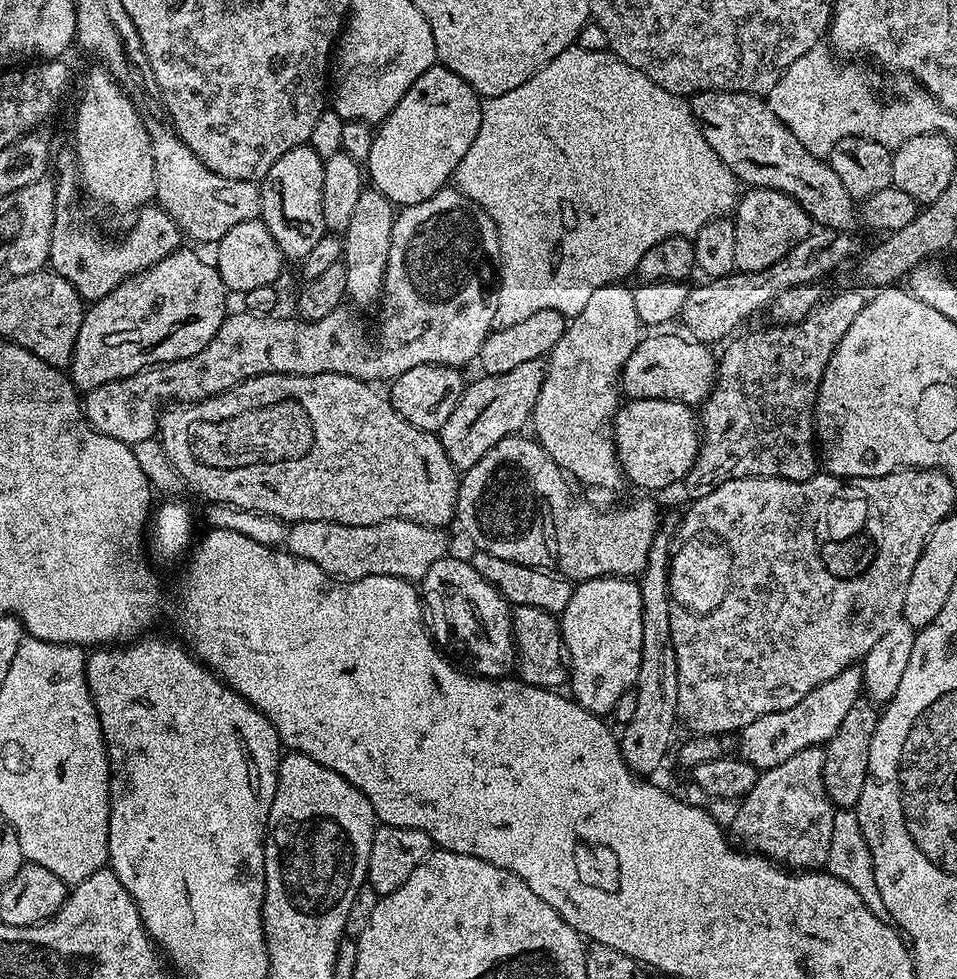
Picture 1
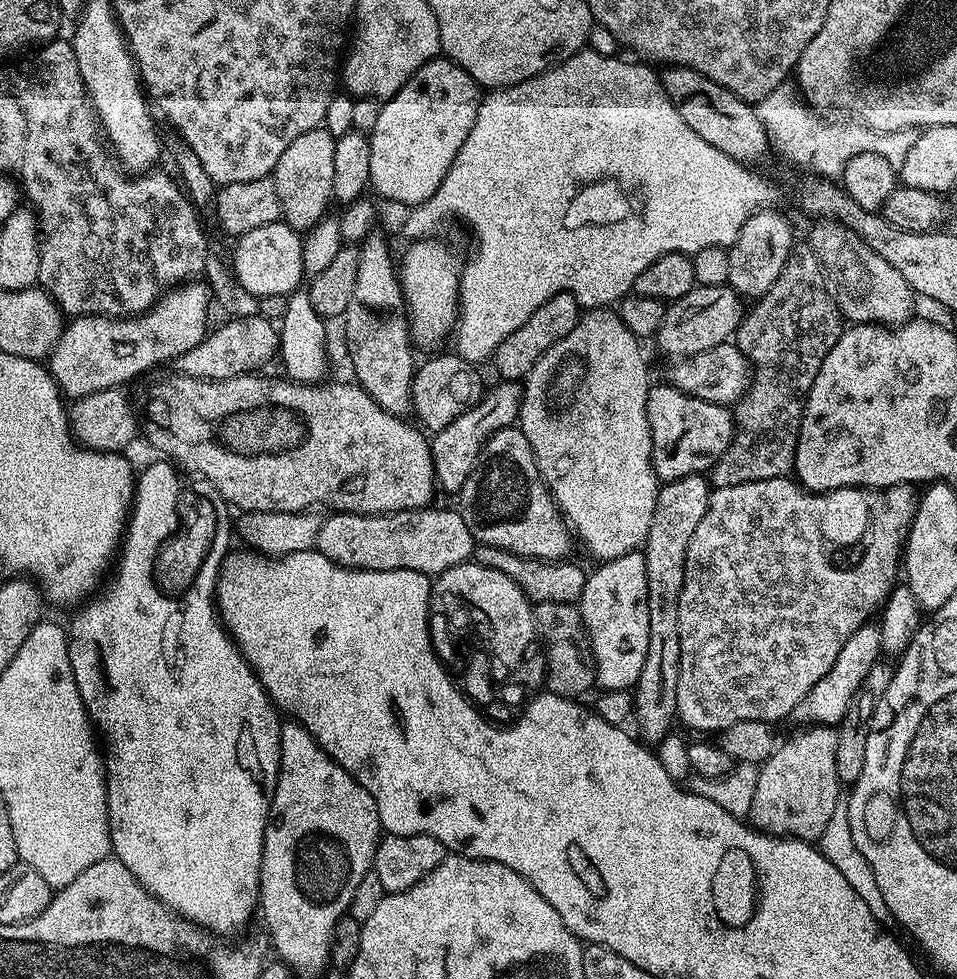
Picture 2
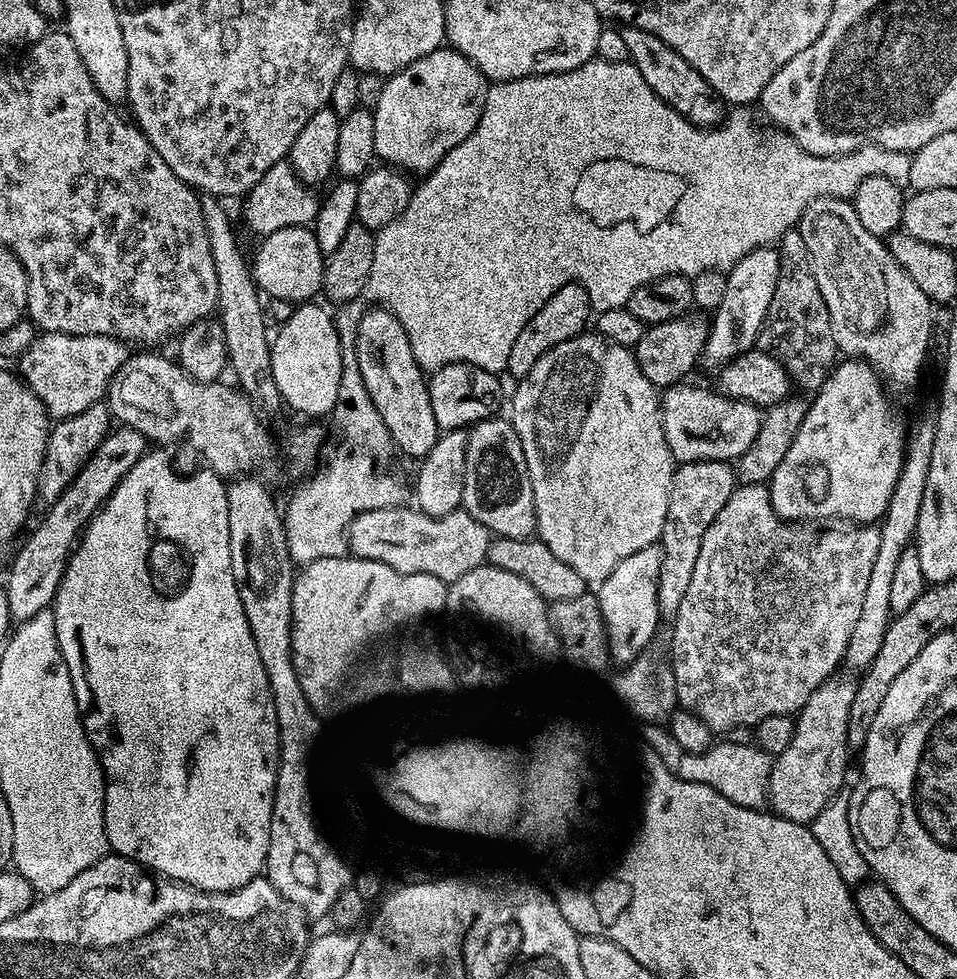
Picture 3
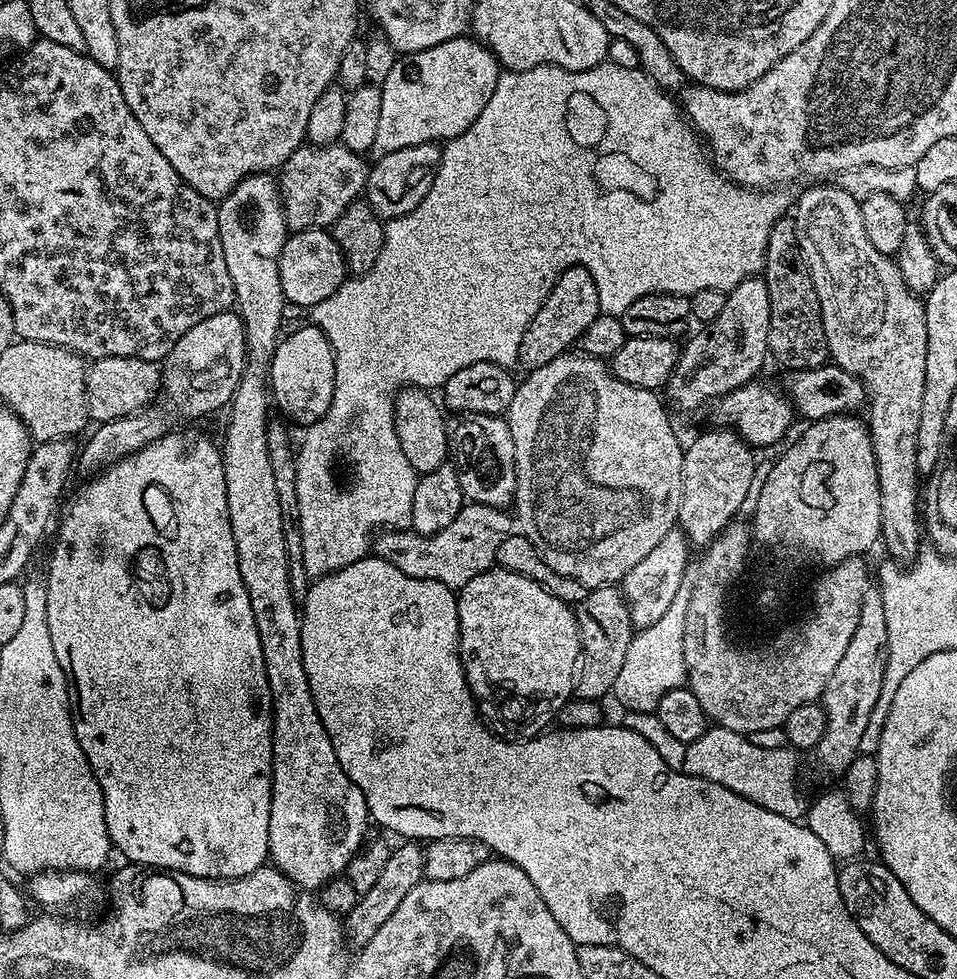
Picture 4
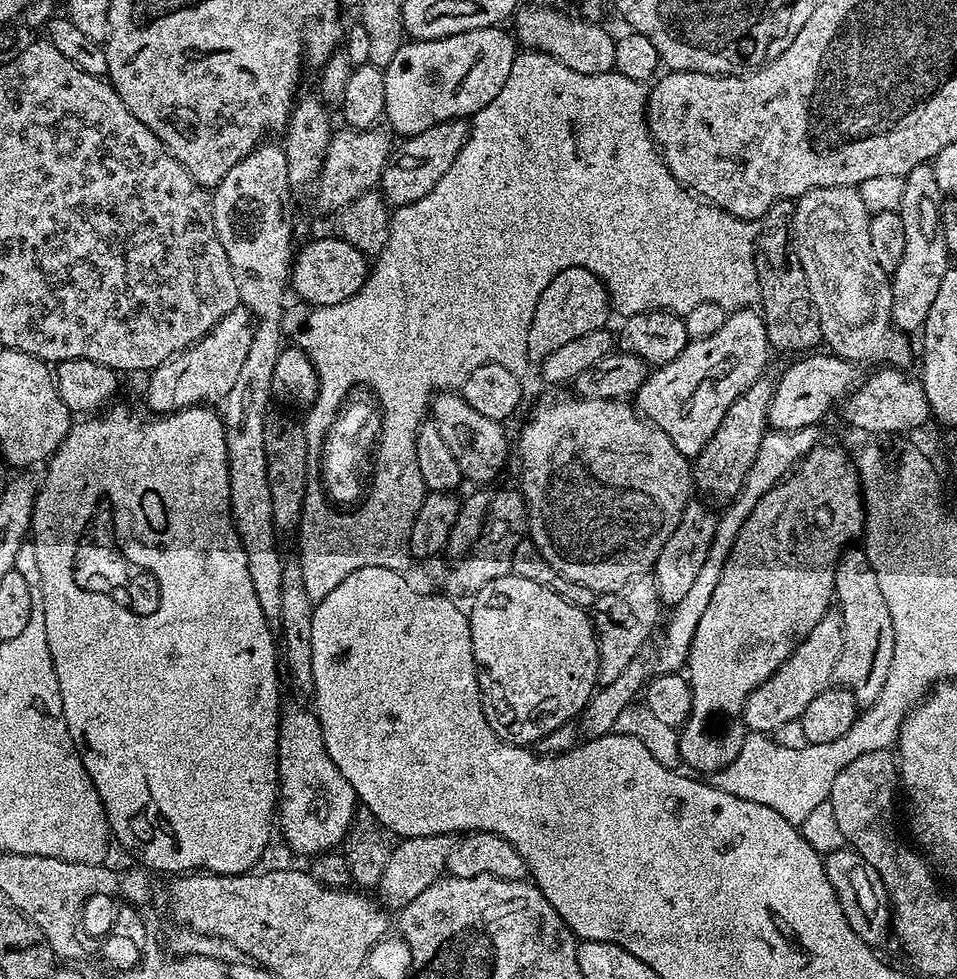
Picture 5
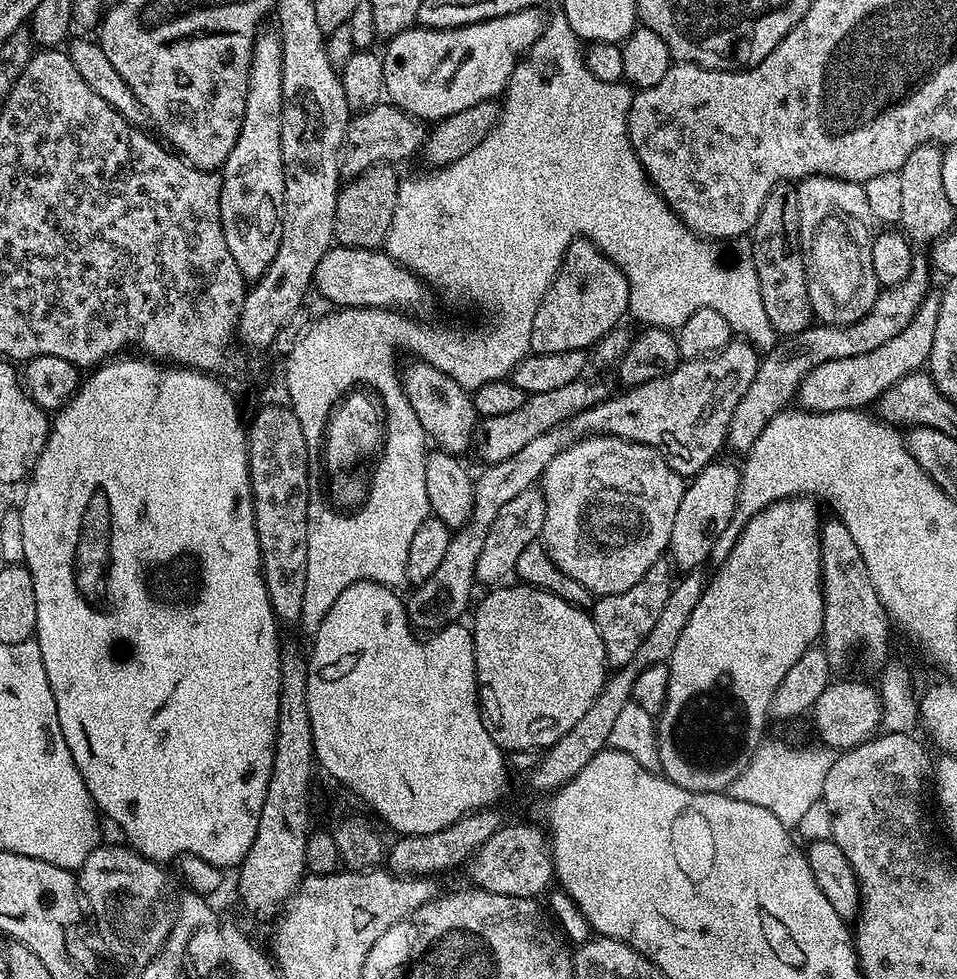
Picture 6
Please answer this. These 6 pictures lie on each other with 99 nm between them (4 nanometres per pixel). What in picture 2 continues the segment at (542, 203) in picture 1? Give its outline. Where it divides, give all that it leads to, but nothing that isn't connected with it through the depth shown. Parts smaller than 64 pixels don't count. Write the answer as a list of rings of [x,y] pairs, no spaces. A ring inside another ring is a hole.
[[[581,50],[570,58],[566,58],[561,64],[556,64],[552,68],[548,68],[545,72],[539,72],[534,78],[530,78],[526,82],[518,82],[509,88],[498,88],[489,91],[487,95],[480,101],[480,109],[478,110],[478,118],[474,118],[474,130],[470,130],[470,134],[466,138],[466,142],[462,142],[462,150],[458,150],[458,154],[454,158],[454,162],[450,166],[450,170],[446,170],[446,178],[442,178],[442,186],[438,186],[438,190],[434,190],[434,194],[426,203],[417,204],[411,209],[412,212],[404,220],[404,232],[408,235],[409,241],[422,240],[433,235],[432,232],[447,216],[457,216],[460,220],[465,220],[472,227],[472,232],[476,235],[476,257],[472,261],[467,261],[466,267],[460,274],[460,302],[458,305],[458,319],[454,329],[454,341],[456,340],[455,355],[463,356],[465,360],[473,362],[481,362],[480,360],[491,361],[496,355],[496,348],[506,338],[510,338],[510,334],[514,334],[514,330],[518,330],[518,326],[522,326],[522,322],[526,322],[530,318],[530,314],[534,314],[534,310],[542,307],[547,300],[554,298],[554,294],[559,292],[573,292],[576,295],[576,301],[580,303],[581,309],[591,310],[593,308],[607,308],[615,305],[624,299],[625,296],[632,292],[632,283],[638,278],[638,274],[642,274],[642,270],[650,267],[654,261],[662,254],[667,252],[682,252],[685,254],[695,254],[706,250],[707,248],[723,248],[725,250],[735,244],[738,234],[742,230],[742,226],[746,226],[746,222],[758,210],[768,210],[773,207],[772,204],[776,200],[776,188],[764,176],[759,176],[755,171],[755,167],[742,164],[739,160],[730,158],[726,154],[722,154],[722,150],[714,150],[714,146],[710,146],[710,142],[702,142],[702,138],[698,138],[698,134],[690,129],[690,126],[683,121],[681,114],[675,110],[674,104],[670,102],[670,98],[665,94],[664,89],[660,86],[660,77],[647,63],[635,62],[631,64],[628,60],[620,60],[619,55],[603,56],[591,50]]]

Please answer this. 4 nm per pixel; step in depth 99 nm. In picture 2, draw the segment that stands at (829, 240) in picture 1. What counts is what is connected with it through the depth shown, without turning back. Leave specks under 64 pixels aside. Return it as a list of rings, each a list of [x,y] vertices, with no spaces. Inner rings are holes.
[[[727,284],[697,286],[680,300],[671,301],[664,309],[662,326],[656,332],[654,343],[671,358],[702,354],[713,346],[729,343],[735,337],[746,315],[746,304],[741,296]]]

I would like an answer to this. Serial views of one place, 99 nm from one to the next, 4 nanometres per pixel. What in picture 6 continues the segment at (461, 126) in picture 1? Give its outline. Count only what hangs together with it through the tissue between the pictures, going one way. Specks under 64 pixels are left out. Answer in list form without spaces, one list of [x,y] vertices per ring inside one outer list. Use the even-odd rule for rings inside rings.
[[[543,7],[527,8],[526,10],[518,10],[509,16],[499,16],[493,20],[480,20],[477,24],[464,24],[460,28],[425,28],[423,26],[413,26],[402,30],[402,34],[393,36],[387,41],[388,49],[383,49],[382,52],[384,58],[384,91],[387,99],[395,104],[397,108],[400,108],[420,122],[437,122],[445,119],[448,115],[456,114],[460,110],[467,110],[470,106],[477,105],[478,102],[495,101],[507,89],[510,74],[517,62],[520,61],[521,55],[538,42],[538,38],[542,34],[546,23],[544,11]]]

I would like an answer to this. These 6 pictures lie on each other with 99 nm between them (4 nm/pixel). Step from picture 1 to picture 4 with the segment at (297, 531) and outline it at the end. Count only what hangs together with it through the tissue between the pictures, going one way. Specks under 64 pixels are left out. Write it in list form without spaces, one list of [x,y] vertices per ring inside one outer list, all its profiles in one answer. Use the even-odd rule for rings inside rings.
[[[468,502],[446,530],[438,530],[433,536],[419,536],[411,530],[381,531],[375,537],[374,552],[410,578],[442,582],[450,589],[459,590],[470,578],[478,578],[478,574],[496,564],[498,546],[513,532],[513,517],[505,509]]]

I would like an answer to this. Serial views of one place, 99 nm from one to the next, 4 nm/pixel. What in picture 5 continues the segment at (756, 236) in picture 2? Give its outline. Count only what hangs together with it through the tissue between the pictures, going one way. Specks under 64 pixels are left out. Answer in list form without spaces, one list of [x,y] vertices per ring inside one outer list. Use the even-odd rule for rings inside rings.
[[[752,306],[729,311],[722,326],[718,326],[714,334],[701,340],[689,340],[682,354],[674,358],[674,362],[666,362],[649,371],[646,382],[642,382],[635,394],[634,407],[649,424],[662,430],[662,434],[674,442],[683,456],[695,458],[704,449],[706,442],[714,438],[714,430],[718,430],[726,410],[734,406],[734,398],[738,398],[760,376],[765,375],[768,352],[770,353],[770,345],[761,313]]]

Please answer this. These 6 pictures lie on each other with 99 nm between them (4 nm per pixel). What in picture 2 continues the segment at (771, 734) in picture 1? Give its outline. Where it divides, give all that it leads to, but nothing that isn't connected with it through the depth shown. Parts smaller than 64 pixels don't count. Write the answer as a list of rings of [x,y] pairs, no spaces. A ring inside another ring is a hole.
[[[869,622],[858,626],[858,630],[854,630],[854,634],[850,634],[850,638],[846,638],[846,646],[842,646],[832,669],[822,678],[818,678],[818,682],[814,682],[810,694],[806,694],[806,698],[802,698],[802,702],[798,702],[791,719],[797,720],[797,725],[800,726],[839,725],[840,721],[844,719],[850,702],[856,696],[858,686],[862,686],[862,678],[866,678],[866,674],[870,674],[870,670],[881,659],[881,646],[882,634],[879,623]]]

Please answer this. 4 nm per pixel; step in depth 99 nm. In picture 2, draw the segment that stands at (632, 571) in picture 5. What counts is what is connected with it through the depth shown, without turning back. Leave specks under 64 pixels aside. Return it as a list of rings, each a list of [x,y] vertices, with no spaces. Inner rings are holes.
[[[593,308],[581,315],[578,326],[562,338],[528,372],[522,381],[524,397],[520,403],[520,419],[518,426],[526,434],[526,442],[530,442],[532,453],[536,459],[536,465],[540,476],[548,483],[552,497],[556,505],[560,507],[560,515],[564,517],[569,529],[574,533],[575,539],[584,543],[584,548],[596,559],[596,562],[613,560],[627,552],[637,551],[643,545],[644,539],[648,536],[650,522],[654,518],[654,506],[656,496],[659,494],[661,485],[656,479],[656,471],[652,468],[652,435],[650,434],[650,422],[648,421],[648,360],[644,357],[644,348],[641,337],[630,334],[626,322],[622,322],[619,311],[607,308]]]

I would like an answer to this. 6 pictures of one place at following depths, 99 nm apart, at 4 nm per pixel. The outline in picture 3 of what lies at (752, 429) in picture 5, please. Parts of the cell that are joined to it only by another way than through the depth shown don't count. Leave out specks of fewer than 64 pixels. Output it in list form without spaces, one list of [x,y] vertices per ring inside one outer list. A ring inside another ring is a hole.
[[[699,460],[698,462],[690,462],[689,464],[680,464],[677,467],[674,478],[672,479],[672,489],[670,490],[670,506],[666,510],[666,526],[658,541],[662,554],[662,570],[658,578],[658,606],[660,607],[660,615],[664,618],[675,618],[678,610],[682,606],[682,598],[686,598],[686,589],[690,586],[690,578],[694,578],[694,562],[698,562],[698,550],[702,546],[702,538],[706,534],[706,530],[710,526],[710,522],[714,522],[714,518],[718,518],[718,513],[722,511],[722,506],[726,506],[726,502],[730,498],[730,494],[738,487],[738,476],[734,471],[733,465],[726,460]]]

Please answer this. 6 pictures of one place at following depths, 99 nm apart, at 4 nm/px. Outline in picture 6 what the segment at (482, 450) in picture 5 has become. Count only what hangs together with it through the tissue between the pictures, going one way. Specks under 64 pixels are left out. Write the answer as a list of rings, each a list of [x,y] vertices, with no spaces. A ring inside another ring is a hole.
[[[412,362],[408,369],[403,369],[402,385],[410,406],[414,406],[414,414],[418,414],[418,422],[422,422],[425,437],[431,443],[433,440],[437,449],[464,454],[473,447],[478,417],[469,389],[458,386],[454,378],[423,362]]]

